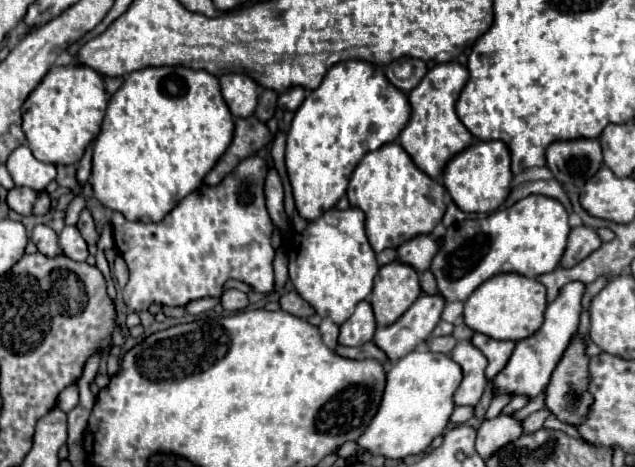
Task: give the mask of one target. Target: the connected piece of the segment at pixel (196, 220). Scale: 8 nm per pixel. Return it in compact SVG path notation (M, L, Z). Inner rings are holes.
M250 156L242 160L222 184L210 188L202 184L190 196L182 198L178 206L160 222L144 224L130 222L120 212L112 214L112 234L118 252L128 264L128 284L124 286L124 304L134 312L148 310L150 304L160 306L186 306L192 300L200 298L220 298L222 286L234 278L246 282L254 292L272 292L274 290L274 248L272 248L272 220L264 204L264 180L268 174L268 164L260 156Z

